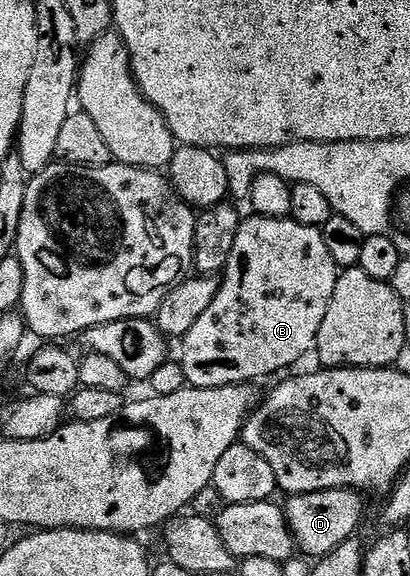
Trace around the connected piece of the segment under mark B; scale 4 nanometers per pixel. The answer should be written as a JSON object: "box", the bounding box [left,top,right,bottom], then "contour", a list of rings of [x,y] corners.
{"box":[181,215,341,388],"contour":[[[252,215],[250,219],[244,219],[239,225],[237,242],[233,242],[233,254],[229,254],[227,269],[221,274],[213,306],[209,306],[209,310],[197,318],[193,330],[181,338],[181,363],[190,387],[220,388],[260,382],[274,372],[293,367],[307,351],[314,349],[317,330],[321,330],[329,302],[333,302],[333,290],[341,270],[325,246],[322,231],[301,226],[301,222],[290,218]]]}

